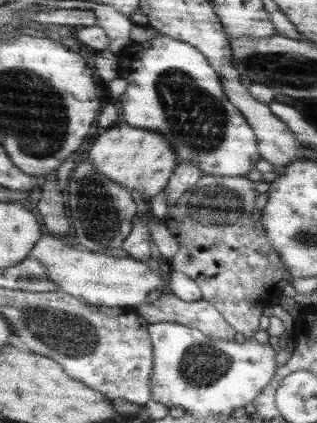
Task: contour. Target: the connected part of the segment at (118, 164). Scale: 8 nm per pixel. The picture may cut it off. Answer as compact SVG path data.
M116 121L94 140L92 148L86 154L86 161L100 177L129 192L134 190L146 200L164 189L177 165L175 155L163 137L151 131L134 128L122 121Z

